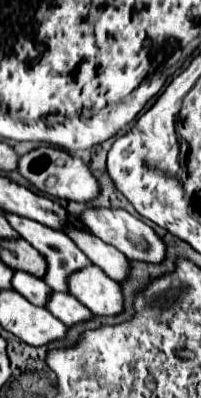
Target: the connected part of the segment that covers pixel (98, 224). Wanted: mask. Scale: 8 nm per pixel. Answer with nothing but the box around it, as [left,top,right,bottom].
[77,208,165,264]

